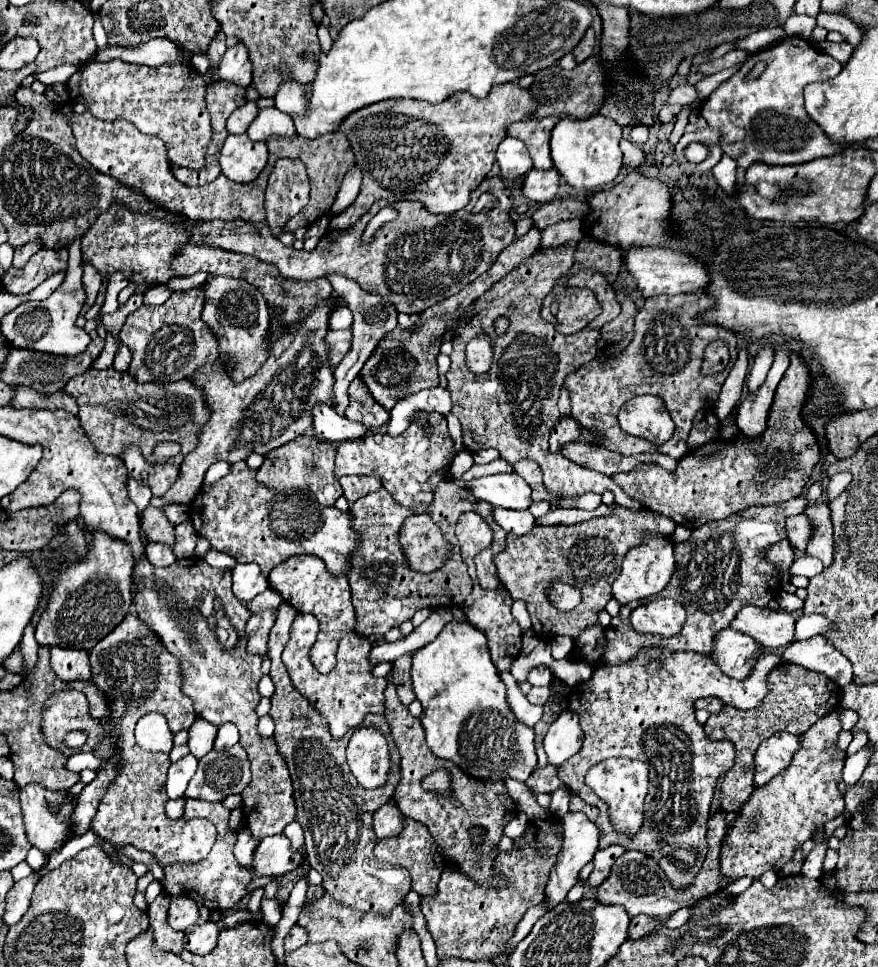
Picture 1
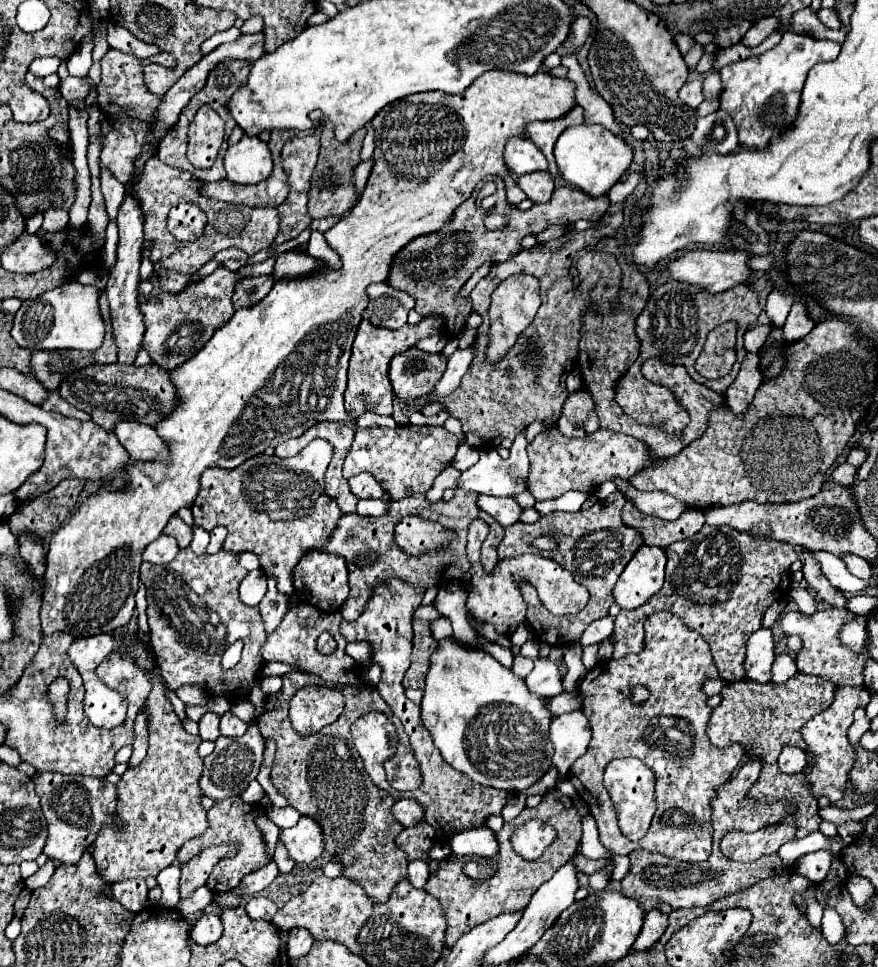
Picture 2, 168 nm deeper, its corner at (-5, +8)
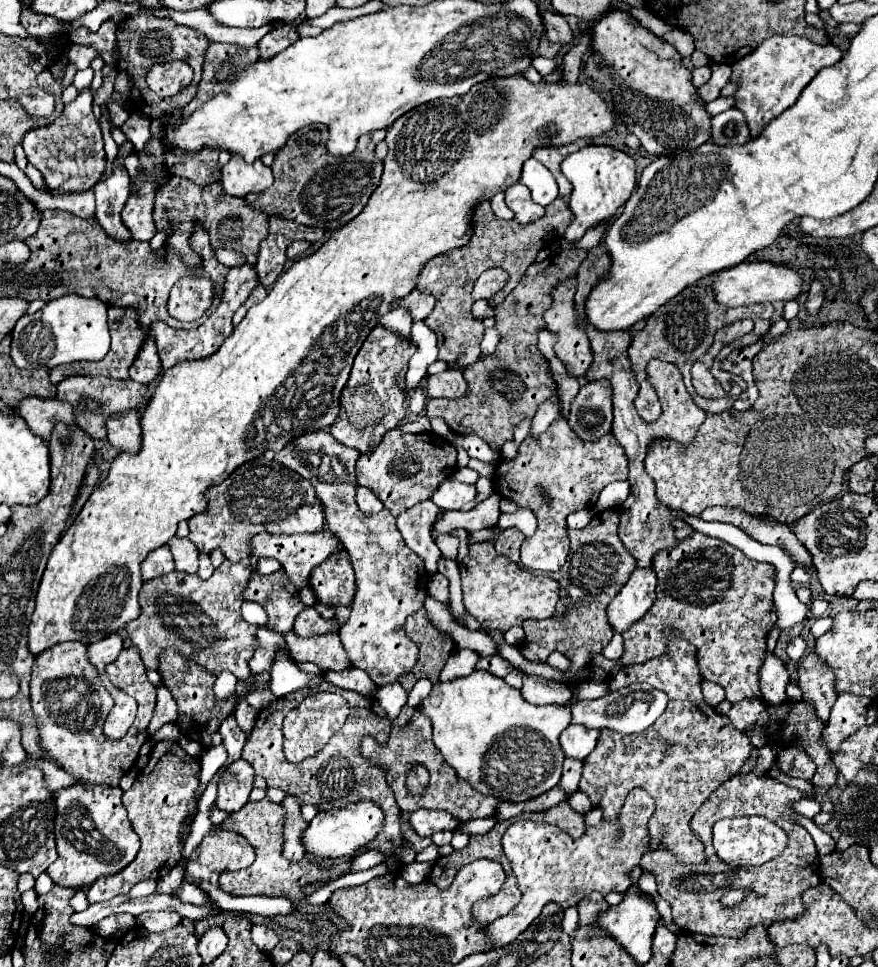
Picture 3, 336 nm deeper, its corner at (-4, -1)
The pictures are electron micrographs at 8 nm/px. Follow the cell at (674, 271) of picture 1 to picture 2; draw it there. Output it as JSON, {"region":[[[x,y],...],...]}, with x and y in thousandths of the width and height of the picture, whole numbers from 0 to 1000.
{"region":[[[792,259],[792,261],[782,261],[773,269],[767,269],[762,273],[762,283],[767,290],[782,292],[782,294],[796,294],[805,302],[819,304],[819,302],[826,302],[835,296],[853,292],[853,287],[858,285],[855,277],[851,275],[853,267],[855,265],[849,259],[844,259],[844,261],[842,259],[826,259],[826,261],[821,261],[821,259]]]}

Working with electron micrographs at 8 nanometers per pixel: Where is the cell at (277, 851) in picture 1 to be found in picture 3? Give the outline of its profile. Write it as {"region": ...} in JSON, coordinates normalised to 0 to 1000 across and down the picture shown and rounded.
{"region":[[[408,830],[401,835],[390,835],[376,841],[362,841],[351,855],[344,861],[344,876],[349,880],[349,886],[362,886],[362,888],[383,888],[383,886],[396,886],[405,878],[410,878],[415,872],[424,870],[428,861],[435,855],[435,839],[426,830]]]}

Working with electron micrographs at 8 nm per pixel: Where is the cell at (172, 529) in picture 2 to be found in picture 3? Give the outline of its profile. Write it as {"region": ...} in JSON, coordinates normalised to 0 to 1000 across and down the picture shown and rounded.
{"region":[[[196,555],[191,559],[198,580],[200,580],[200,590],[210,590],[210,593],[223,593],[226,586],[226,568],[216,557],[207,557],[207,555]]]}

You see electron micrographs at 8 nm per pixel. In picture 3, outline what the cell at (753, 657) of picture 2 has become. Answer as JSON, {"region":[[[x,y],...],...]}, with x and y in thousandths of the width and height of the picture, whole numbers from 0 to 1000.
{"region":[[[872,673],[872,681],[866,690],[866,715],[875,727],[891,727],[895,721],[893,710],[900,698],[895,690],[891,690],[891,681],[882,673]]]}

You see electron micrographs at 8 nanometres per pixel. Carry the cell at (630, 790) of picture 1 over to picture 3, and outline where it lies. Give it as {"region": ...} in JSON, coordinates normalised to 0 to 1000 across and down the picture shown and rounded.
{"region":[[[722,814],[713,824],[704,849],[686,848],[681,853],[667,856],[665,863],[656,870],[633,853],[610,849],[583,851],[572,866],[572,876],[590,909],[595,932],[576,948],[565,950],[551,961],[551,969],[560,975],[560,981],[583,975],[615,946],[624,932],[633,932],[645,940],[656,936],[672,921],[683,921],[686,926],[713,921],[718,917],[713,903],[724,897],[729,886],[738,880],[736,851],[743,839],[743,824],[731,814]]]}

